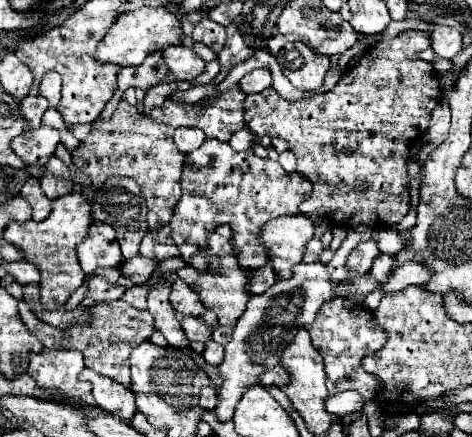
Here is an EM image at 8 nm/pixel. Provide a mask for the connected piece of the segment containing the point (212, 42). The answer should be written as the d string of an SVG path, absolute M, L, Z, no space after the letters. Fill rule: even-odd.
M203 17L199 23L195 23L195 29L193 29L193 35L191 35L197 43L205 43L209 45L215 53L221 51L221 47L225 45L225 27L211 21L209 17Z

